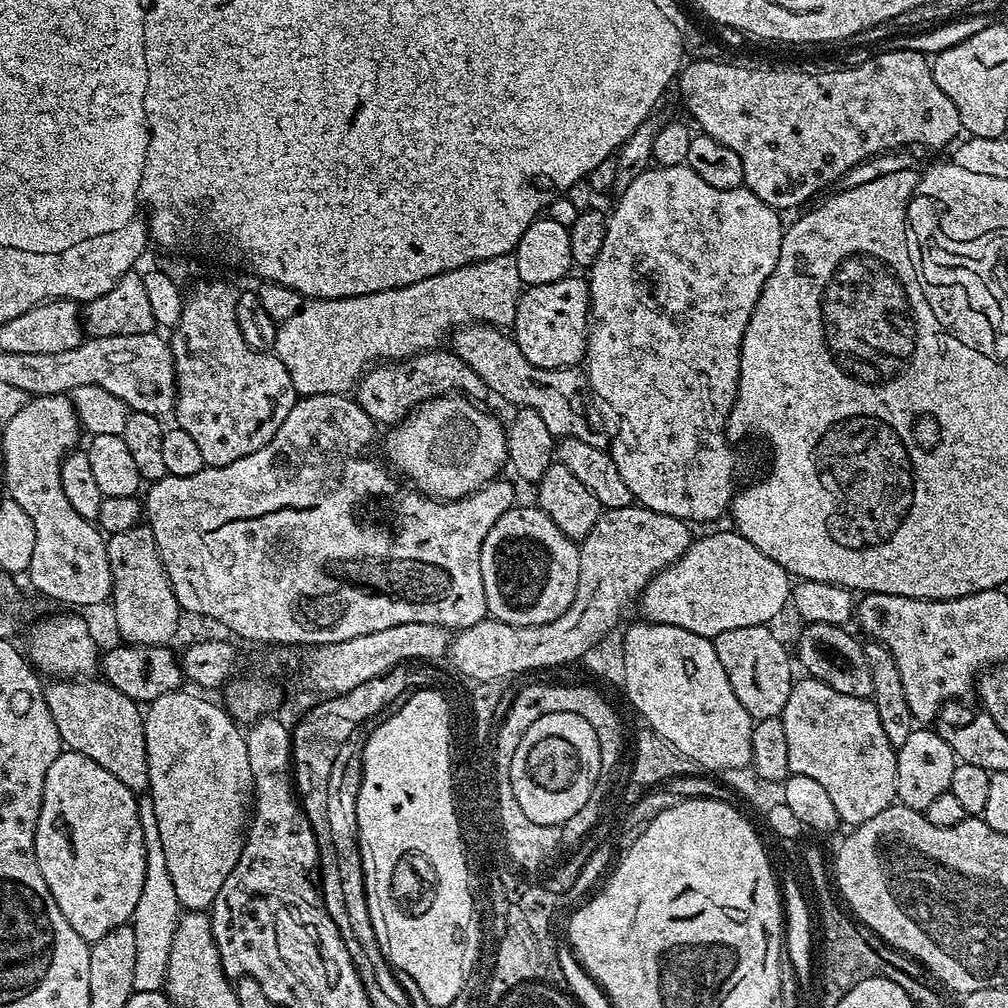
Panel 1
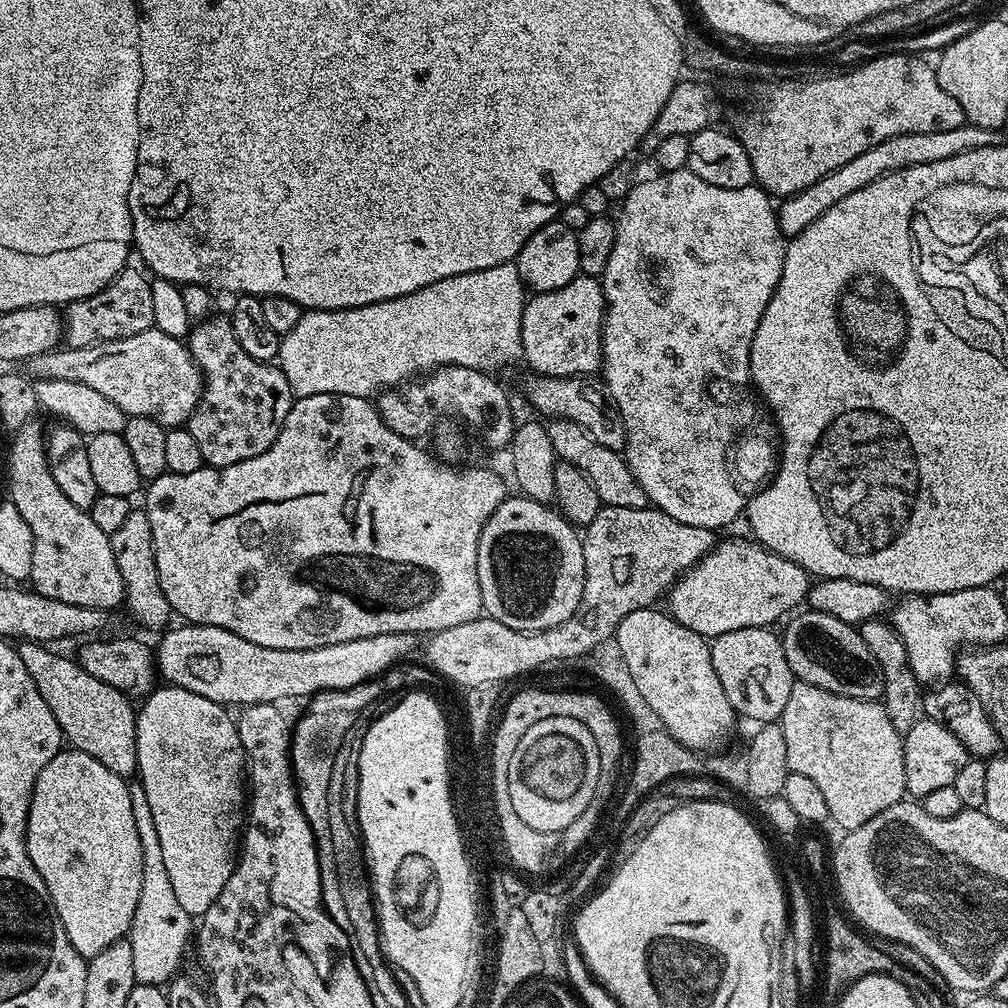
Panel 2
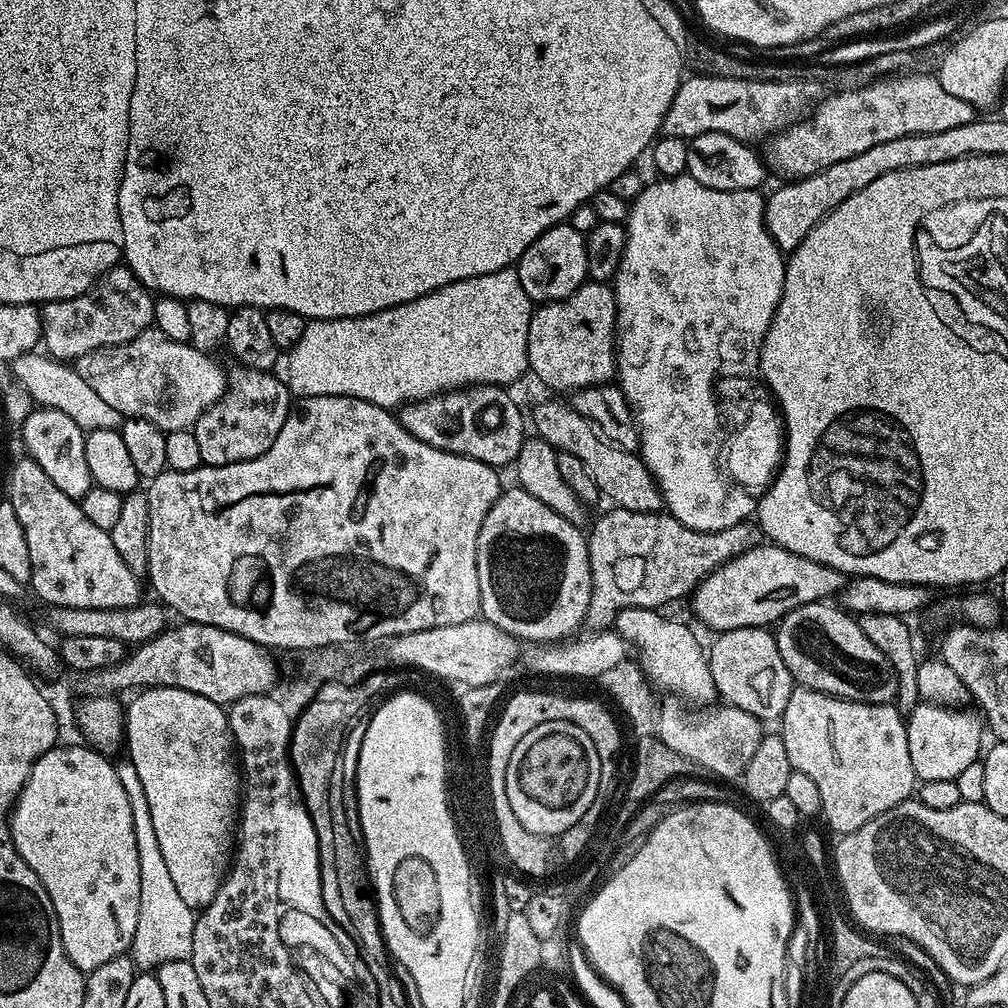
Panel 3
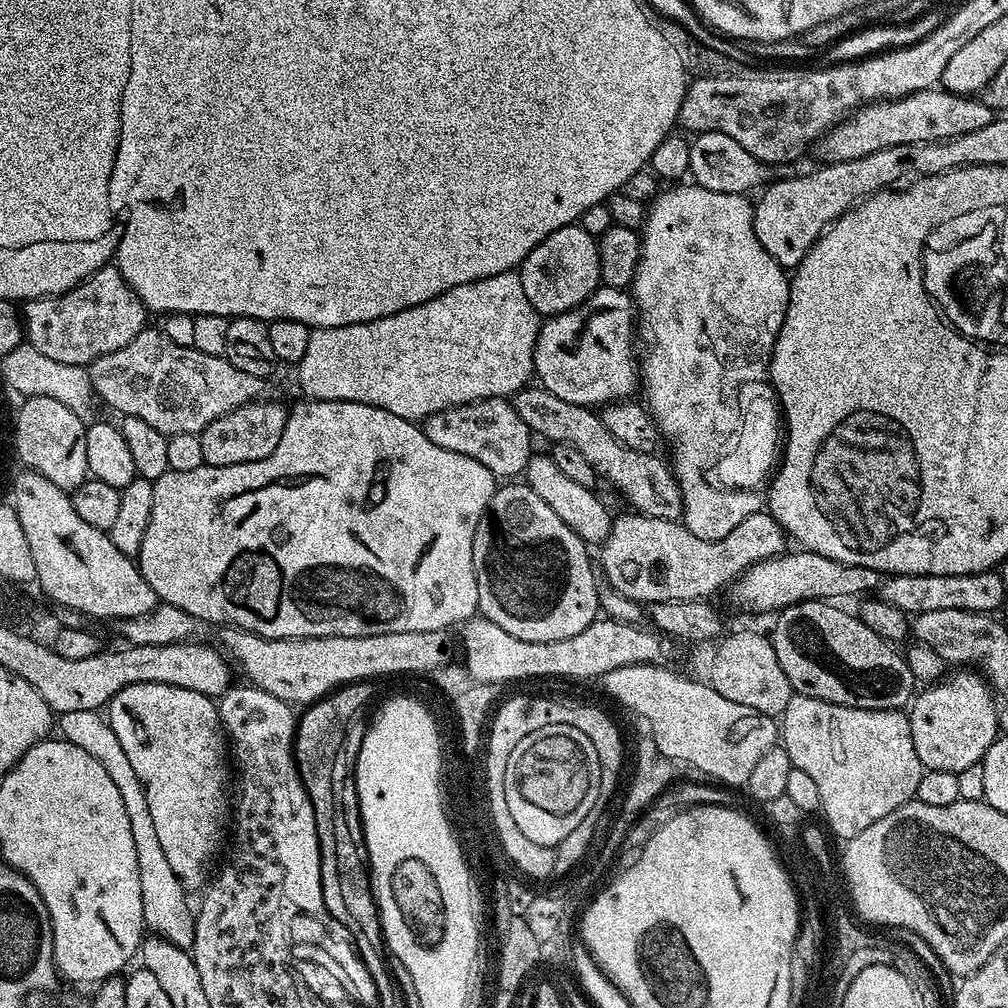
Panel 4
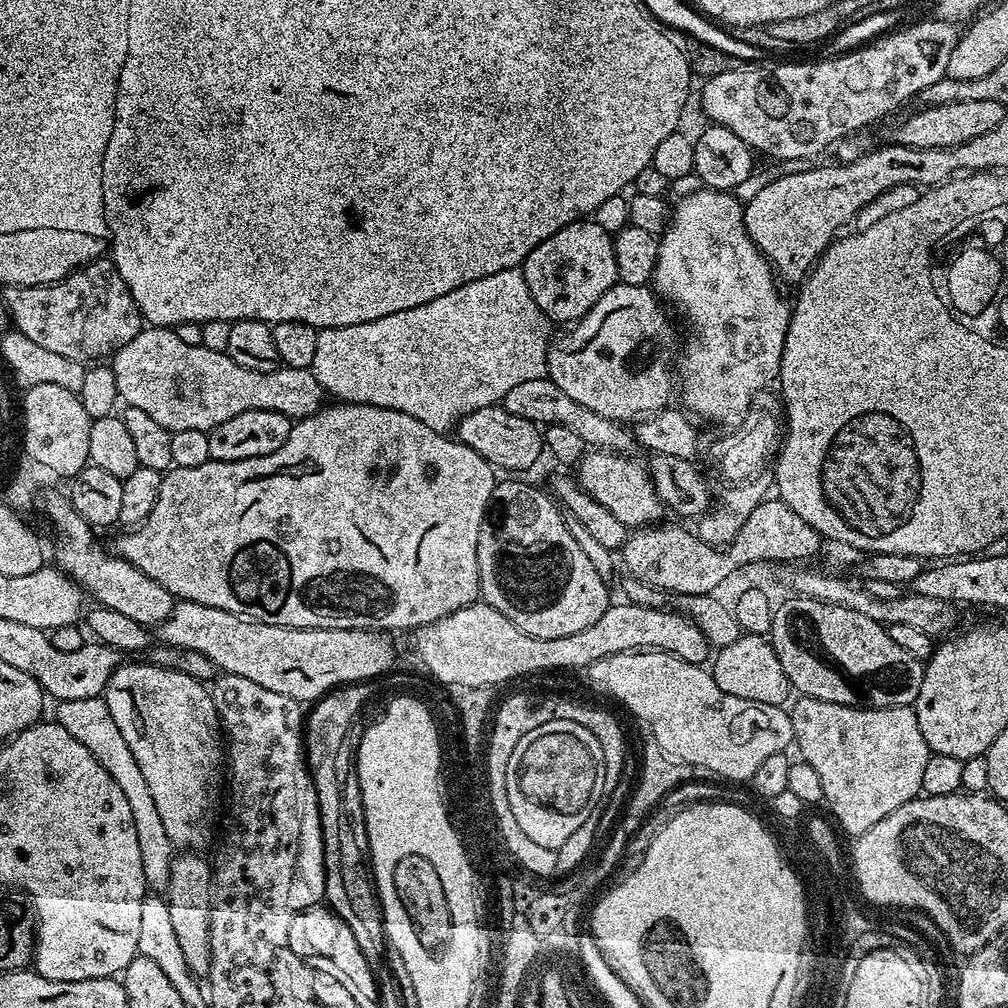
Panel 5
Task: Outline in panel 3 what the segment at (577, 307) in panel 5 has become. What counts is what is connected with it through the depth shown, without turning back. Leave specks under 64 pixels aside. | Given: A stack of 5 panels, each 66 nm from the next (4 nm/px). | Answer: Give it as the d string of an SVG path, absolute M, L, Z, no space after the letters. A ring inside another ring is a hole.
M570 222L555 224L546 230L537 240L530 242L514 267L518 274L518 282L522 282L522 290L533 302L549 304L555 300L564 300L572 296L588 280L586 266L585 233L574 230Z

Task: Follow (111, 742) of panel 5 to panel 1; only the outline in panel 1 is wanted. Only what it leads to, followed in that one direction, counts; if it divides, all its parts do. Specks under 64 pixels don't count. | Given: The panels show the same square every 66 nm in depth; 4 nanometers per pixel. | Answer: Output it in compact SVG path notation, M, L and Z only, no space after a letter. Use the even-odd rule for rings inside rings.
M144 794L138 800L138 818L142 822L142 834L146 846L146 882L142 882L142 894L138 906L134 906L131 926L136 940L133 992L159 992L164 988L166 966L170 962L170 942L174 942L174 930L178 926L182 909L170 870L166 870L166 853L162 850L162 837L158 835L158 818L154 815L154 802Z

